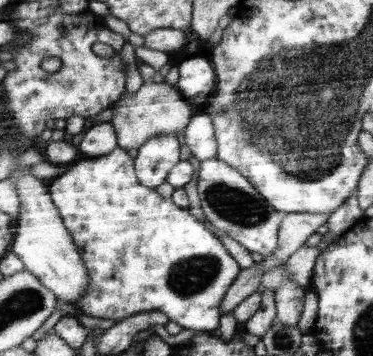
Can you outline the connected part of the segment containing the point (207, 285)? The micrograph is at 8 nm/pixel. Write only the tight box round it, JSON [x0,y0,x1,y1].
[49,146,241,333]

